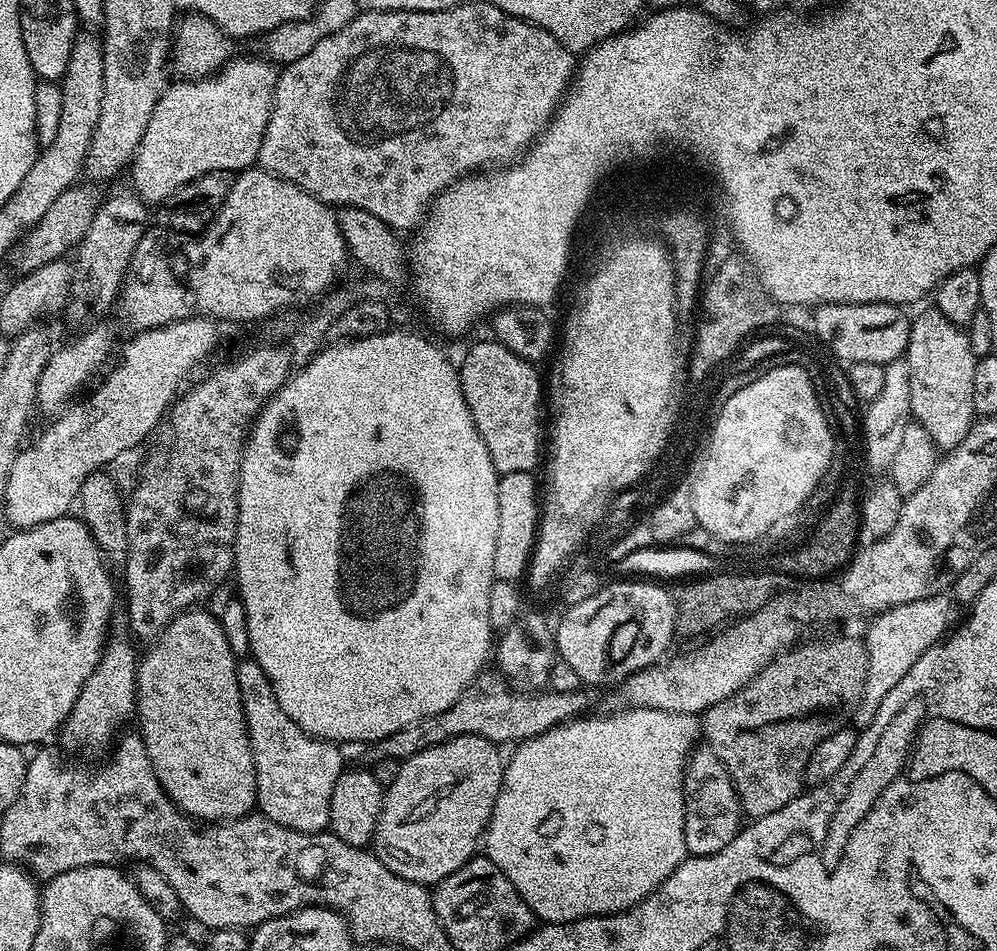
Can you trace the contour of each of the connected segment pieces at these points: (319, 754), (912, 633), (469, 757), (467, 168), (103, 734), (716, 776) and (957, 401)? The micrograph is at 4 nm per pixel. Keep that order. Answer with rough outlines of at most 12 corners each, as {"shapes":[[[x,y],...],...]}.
{"shapes":[[[256,660],[236,673],[259,815],[325,831],[346,768],[278,706]],[[941,594],[879,613],[863,633],[867,728],[910,666],[945,639],[954,600]],[[459,736],[403,761],[371,842],[439,884],[473,859],[506,760]],[[486,2],[283,65],[258,164],[415,230],[573,75]],[[105,643],[59,729],[69,753],[110,744],[135,713],[138,652]],[[718,754],[684,766],[687,855],[726,850],[744,819]],[[936,307],[912,320],[912,420],[957,448],[978,357]]]}

